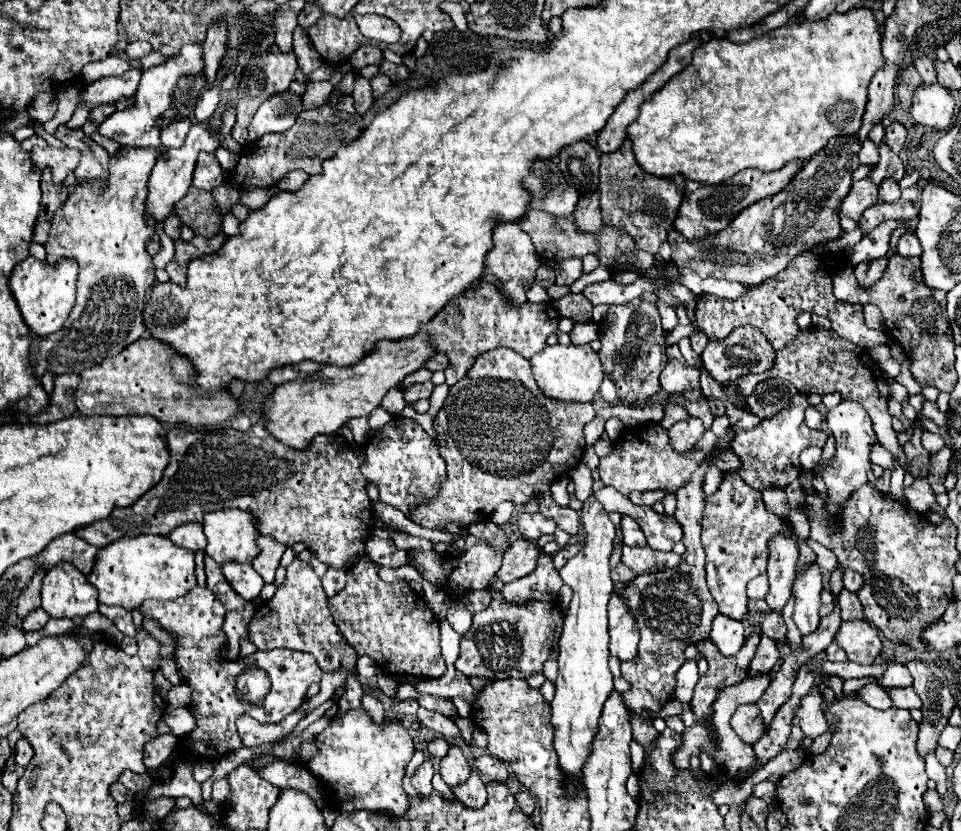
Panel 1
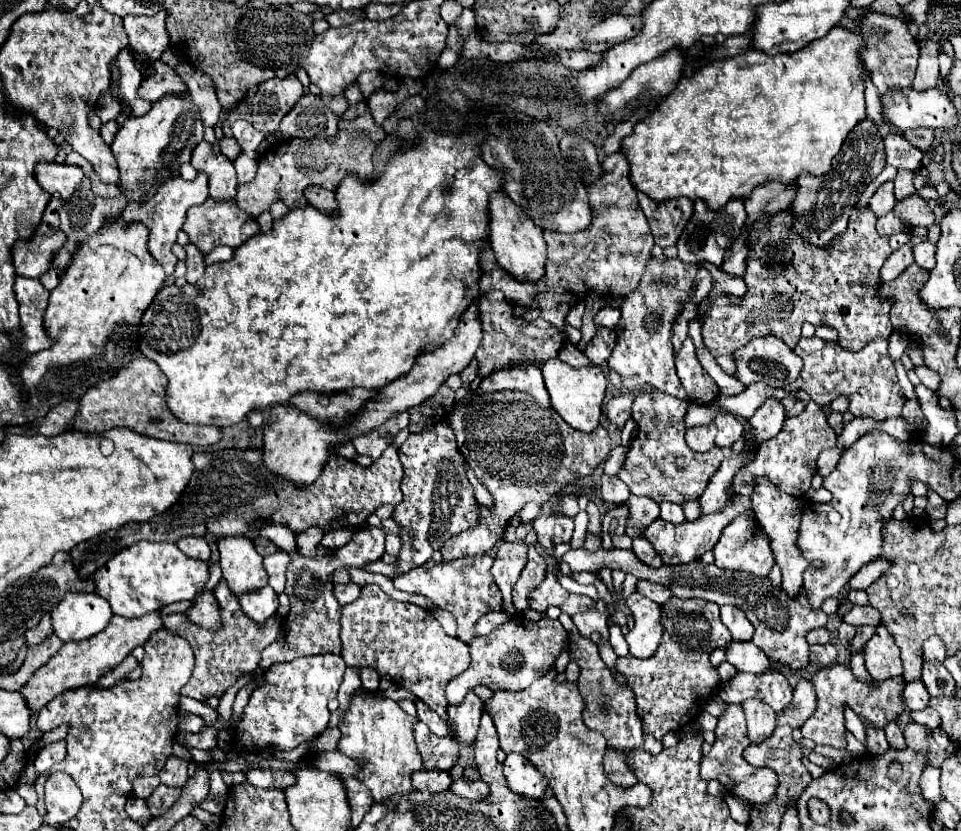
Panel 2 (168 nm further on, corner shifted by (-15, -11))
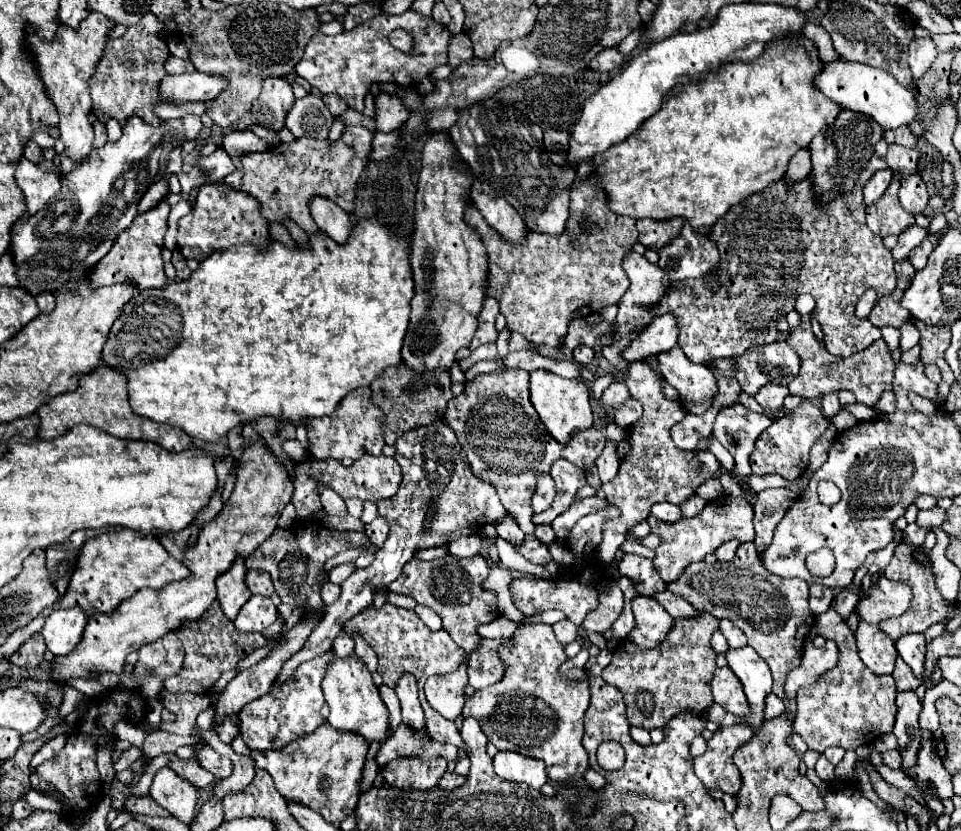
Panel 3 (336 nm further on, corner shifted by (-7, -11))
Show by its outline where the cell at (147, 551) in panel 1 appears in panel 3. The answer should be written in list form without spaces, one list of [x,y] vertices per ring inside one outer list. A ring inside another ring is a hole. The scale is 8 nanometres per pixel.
[[[129,529],[121,531],[107,531],[101,533],[95,539],[89,539],[83,543],[75,573],[69,581],[67,593],[61,597],[61,607],[81,607],[87,615],[95,613],[111,613],[121,601],[129,599],[135,591],[149,587],[149,589],[161,589],[167,583],[179,581],[187,577],[187,567],[171,559],[167,551],[159,545],[159,541],[153,535],[139,535]]]

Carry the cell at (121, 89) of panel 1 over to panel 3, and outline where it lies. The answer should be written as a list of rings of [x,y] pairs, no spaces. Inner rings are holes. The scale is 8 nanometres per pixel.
[[[187,73],[187,75],[167,75],[161,85],[161,97],[167,103],[183,105],[193,101],[213,101],[219,93],[227,89],[227,81],[223,77],[207,75],[207,73]]]

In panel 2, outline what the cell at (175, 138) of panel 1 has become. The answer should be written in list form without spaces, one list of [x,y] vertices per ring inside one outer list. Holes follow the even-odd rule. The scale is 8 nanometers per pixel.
[[[207,141],[199,143],[191,155],[191,165],[209,175],[209,195],[215,201],[233,201],[235,199],[235,169],[233,163],[225,157],[221,159],[211,151]]]

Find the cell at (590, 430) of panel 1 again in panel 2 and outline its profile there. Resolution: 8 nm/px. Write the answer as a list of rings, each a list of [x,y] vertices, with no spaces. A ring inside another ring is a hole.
[[[629,393],[613,397],[605,407],[609,423],[617,425],[617,429],[623,429],[625,421],[631,417],[631,405],[633,405],[633,395],[629,395]]]

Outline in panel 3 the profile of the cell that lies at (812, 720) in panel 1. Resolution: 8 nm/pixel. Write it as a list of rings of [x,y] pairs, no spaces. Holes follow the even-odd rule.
[[[831,607],[815,619],[815,633],[833,639],[839,647],[839,663],[831,669],[815,687],[805,687],[797,695],[797,713],[793,729],[809,749],[823,753],[827,747],[839,745],[843,749],[857,749],[859,745],[871,745],[877,737],[893,731],[895,723],[895,679],[891,675],[875,675],[863,667],[857,655],[855,633],[847,621]]]

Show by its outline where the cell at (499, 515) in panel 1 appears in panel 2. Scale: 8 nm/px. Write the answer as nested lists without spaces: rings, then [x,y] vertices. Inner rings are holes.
[[[527,503],[527,505],[519,511],[519,519],[521,519],[521,523],[531,523],[539,513],[541,513],[541,507],[539,507],[537,503]]]

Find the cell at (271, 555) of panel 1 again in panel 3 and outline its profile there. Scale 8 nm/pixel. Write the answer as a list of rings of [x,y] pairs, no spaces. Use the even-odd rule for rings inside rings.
[[[247,571],[245,583],[247,583],[247,589],[253,595],[265,595],[265,597],[269,597],[275,591],[271,577],[267,573],[263,573],[263,571]]]

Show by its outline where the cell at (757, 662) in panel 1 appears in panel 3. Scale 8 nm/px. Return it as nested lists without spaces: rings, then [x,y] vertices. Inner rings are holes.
[[[769,695],[767,697],[767,707],[765,707],[765,719],[775,719],[775,717],[779,717],[779,715],[783,715],[783,711],[785,711],[785,705],[783,705],[783,701],[777,697],[777,695]]]

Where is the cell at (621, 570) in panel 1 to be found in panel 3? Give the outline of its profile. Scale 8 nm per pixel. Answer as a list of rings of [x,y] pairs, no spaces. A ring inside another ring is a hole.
[[[663,591],[663,593],[655,595],[655,601],[659,601],[667,609],[667,613],[673,615],[675,619],[683,619],[683,617],[685,619],[695,619],[695,617],[701,615],[699,609],[695,609],[687,599],[679,597],[679,595],[671,593],[671,591]]]

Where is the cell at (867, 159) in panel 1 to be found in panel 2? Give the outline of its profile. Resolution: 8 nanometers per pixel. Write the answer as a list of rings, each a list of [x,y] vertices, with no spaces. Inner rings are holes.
[[[889,133],[885,137],[885,161],[897,169],[907,169],[907,171],[915,171],[921,163],[923,153],[915,147],[911,147],[911,143],[907,143],[907,139],[903,139],[903,135],[899,133]]]

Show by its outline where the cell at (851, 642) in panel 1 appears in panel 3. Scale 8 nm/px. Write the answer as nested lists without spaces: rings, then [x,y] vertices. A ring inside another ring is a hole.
[[[861,619],[855,637],[857,637],[859,657],[873,673],[877,675],[893,673],[897,649],[893,639],[887,633],[883,633],[879,625],[873,625]]]

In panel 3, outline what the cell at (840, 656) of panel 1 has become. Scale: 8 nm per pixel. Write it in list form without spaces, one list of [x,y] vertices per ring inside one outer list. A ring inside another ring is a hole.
[[[841,589],[835,595],[833,607],[839,611],[839,615],[843,615],[847,619],[853,613],[853,609],[857,607],[857,601],[859,601],[859,595],[853,589]]]

